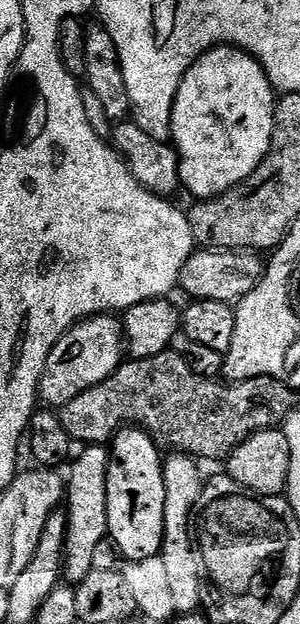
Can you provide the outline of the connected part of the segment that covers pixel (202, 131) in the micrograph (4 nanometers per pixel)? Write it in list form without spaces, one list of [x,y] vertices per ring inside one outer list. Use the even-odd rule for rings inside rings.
[[[214,46],[212,50],[205,51],[204,54],[185,72],[181,84],[177,88],[177,96],[173,104],[173,116],[171,117],[171,142],[174,145],[176,154],[179,155],[179,181],[182,189],[188,190],[192,194],[192,199],[206,200],[215,198],[218,194],[233,189],[253,173],[265,160],[265,156],[271,151],[271,137],[275,127],[275,103],[277,101],[276,91],[271,85],[271,81],[265,76],[263,65],[251,54],[246,54],[244,50],[238,50],[236,46]]]

